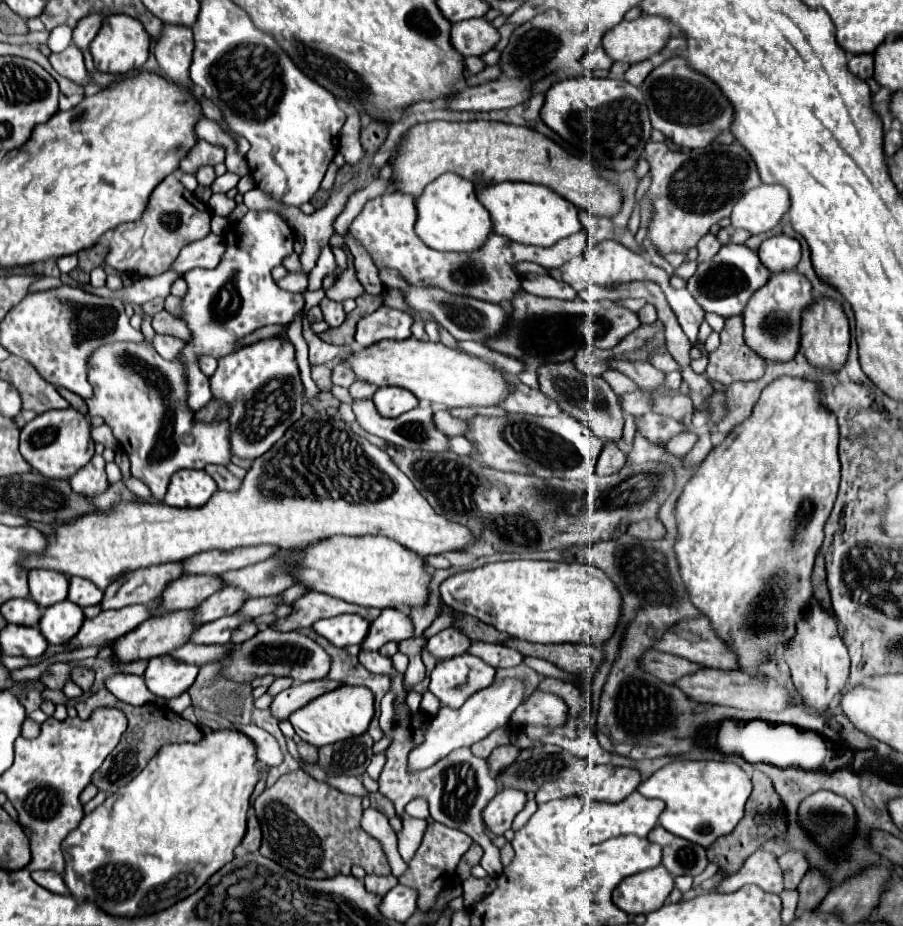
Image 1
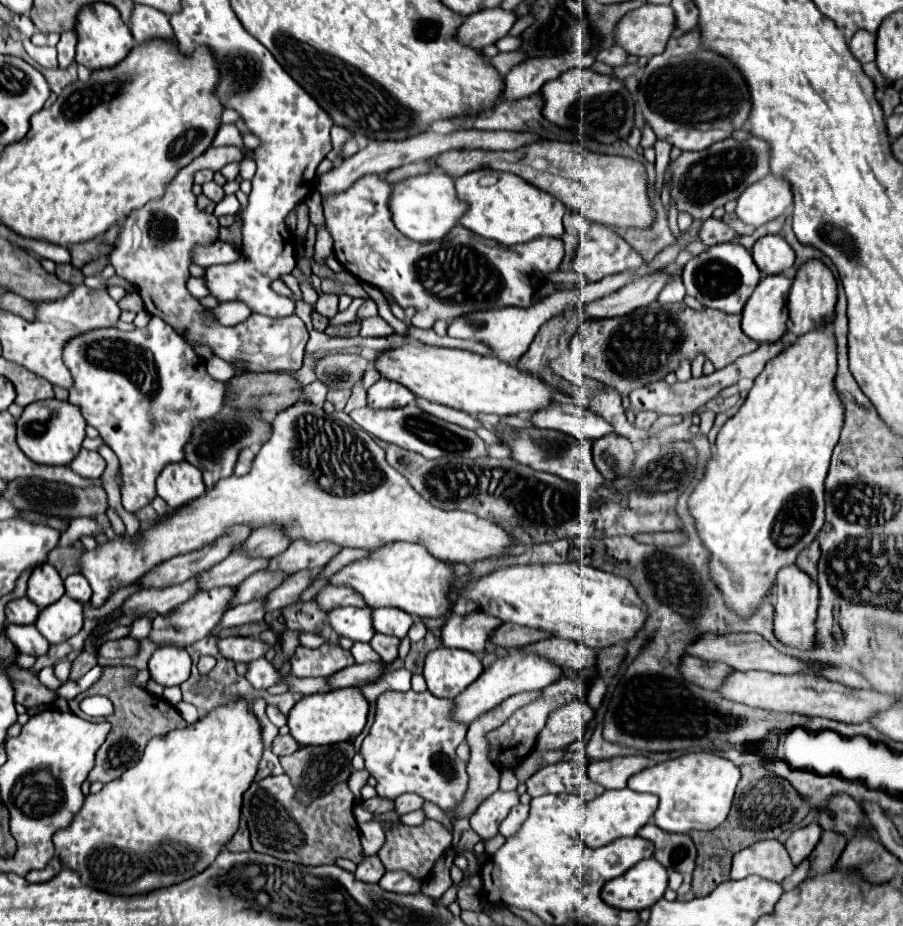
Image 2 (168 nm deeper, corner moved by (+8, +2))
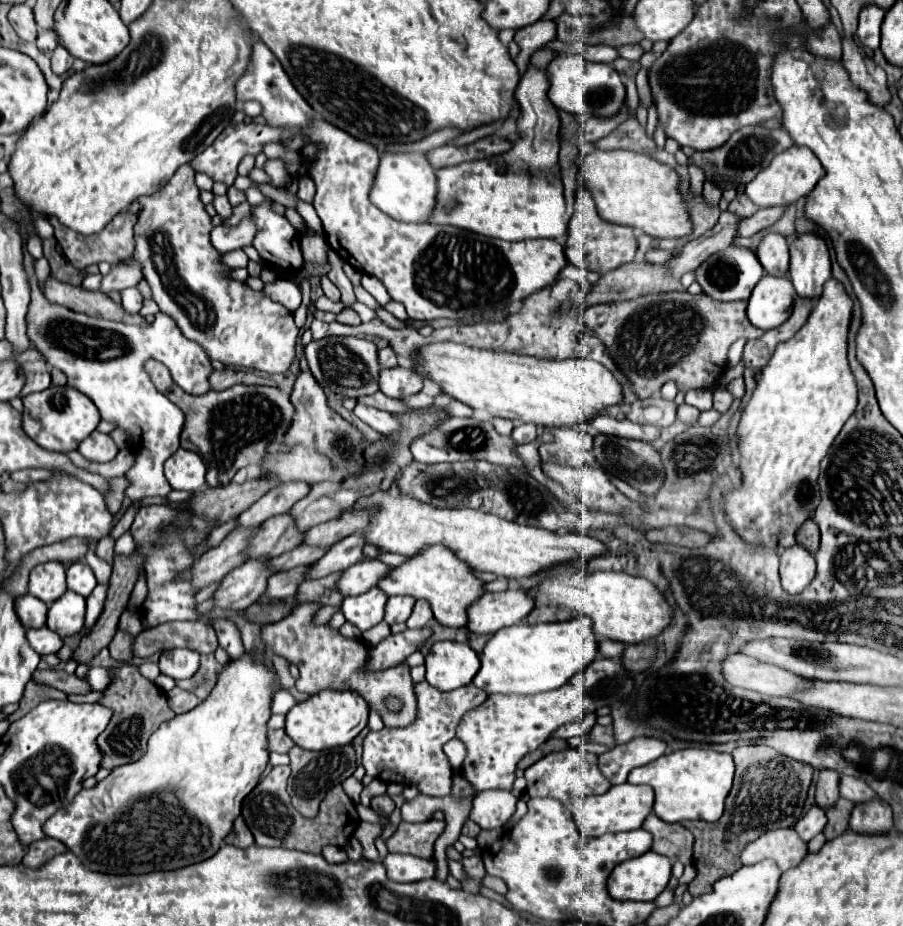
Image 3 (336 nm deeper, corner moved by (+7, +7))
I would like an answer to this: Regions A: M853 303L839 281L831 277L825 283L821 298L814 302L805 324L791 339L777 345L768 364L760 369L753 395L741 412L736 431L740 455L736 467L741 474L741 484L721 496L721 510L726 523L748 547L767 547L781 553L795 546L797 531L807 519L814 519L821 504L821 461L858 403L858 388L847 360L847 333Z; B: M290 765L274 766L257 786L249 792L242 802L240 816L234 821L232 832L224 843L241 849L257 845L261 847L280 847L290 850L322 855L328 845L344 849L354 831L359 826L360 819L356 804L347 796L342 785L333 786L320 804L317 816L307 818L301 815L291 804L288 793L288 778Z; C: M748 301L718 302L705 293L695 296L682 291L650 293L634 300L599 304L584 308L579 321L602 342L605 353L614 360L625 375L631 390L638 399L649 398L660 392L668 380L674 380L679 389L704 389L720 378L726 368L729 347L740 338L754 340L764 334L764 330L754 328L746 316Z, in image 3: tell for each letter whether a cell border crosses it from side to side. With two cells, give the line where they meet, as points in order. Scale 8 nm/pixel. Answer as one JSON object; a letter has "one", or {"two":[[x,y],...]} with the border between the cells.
{"A":"one","B":{"two":[[240,815],[253,836],[254,844]]},"C":"one"}

